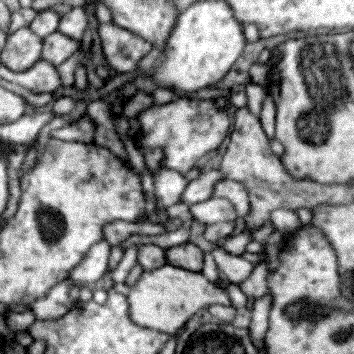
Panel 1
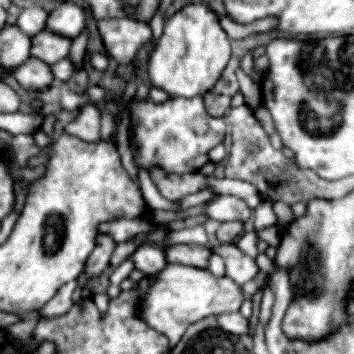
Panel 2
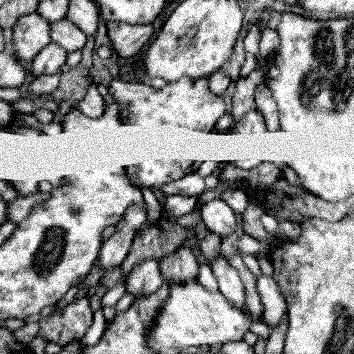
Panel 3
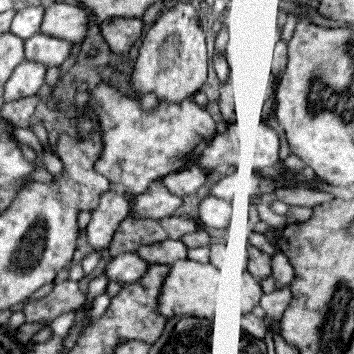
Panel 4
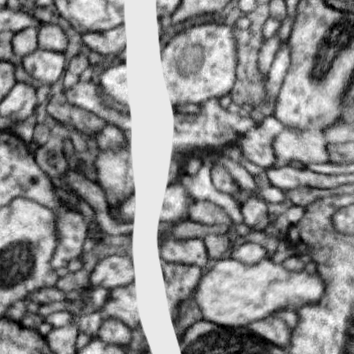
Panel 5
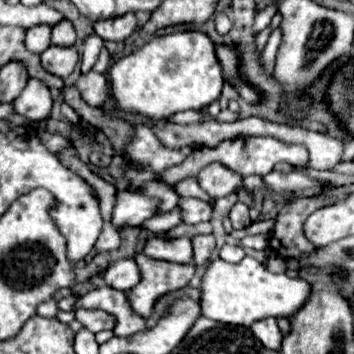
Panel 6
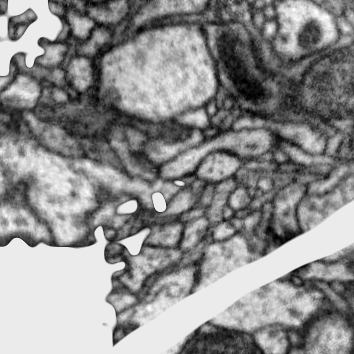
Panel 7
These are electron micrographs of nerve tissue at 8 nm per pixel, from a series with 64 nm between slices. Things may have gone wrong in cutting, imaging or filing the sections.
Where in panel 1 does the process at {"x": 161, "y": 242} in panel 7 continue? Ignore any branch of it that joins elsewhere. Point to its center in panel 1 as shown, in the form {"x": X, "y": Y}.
{"x": 189, "y": 257}

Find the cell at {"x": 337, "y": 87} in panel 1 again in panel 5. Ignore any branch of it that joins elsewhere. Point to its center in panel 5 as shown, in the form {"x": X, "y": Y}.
{"x": 329, "y": 48}

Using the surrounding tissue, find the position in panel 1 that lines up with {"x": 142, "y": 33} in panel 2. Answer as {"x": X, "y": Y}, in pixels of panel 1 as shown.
{"x": 141, "y": 40}

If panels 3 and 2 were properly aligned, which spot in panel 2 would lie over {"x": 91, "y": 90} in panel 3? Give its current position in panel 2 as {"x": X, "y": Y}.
{"x": 87, "y": 106}

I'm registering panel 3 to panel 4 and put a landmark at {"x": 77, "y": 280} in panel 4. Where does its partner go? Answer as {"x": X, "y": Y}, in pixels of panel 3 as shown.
{"x": 91, "y": 294}

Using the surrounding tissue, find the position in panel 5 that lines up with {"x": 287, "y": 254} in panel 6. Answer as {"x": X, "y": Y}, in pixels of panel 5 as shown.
{"x": 311, "y": 245}

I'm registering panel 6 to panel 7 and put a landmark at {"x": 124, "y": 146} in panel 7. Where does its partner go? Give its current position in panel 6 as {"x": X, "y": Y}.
{"x": 127, "y": 152}

